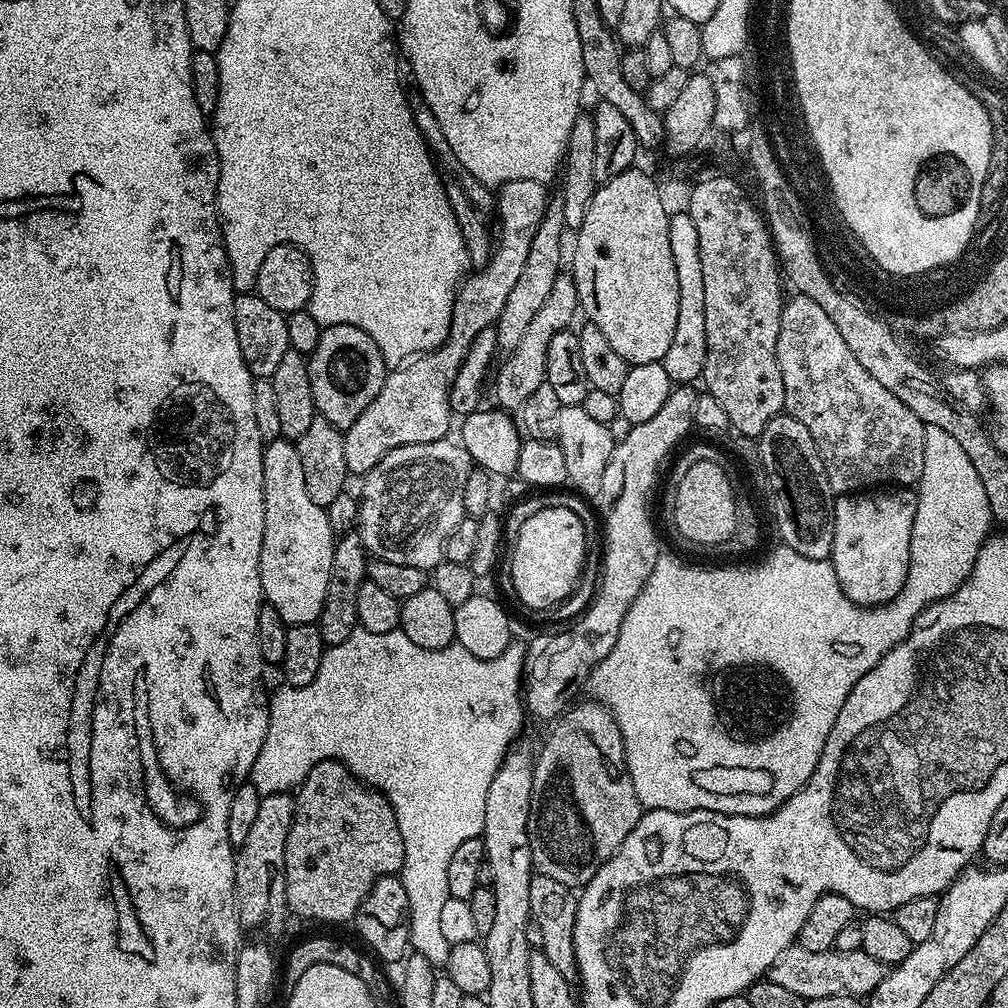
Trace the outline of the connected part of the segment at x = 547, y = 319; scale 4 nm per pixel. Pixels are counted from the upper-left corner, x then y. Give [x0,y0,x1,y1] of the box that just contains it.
[494,274,580,410]

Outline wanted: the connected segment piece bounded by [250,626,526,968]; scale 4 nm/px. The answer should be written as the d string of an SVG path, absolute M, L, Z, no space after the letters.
M357 627L350 634L350 638L346 638L346 642L338 642L337 644L325 647L324 657L322 658L322 666L318 666L318 674L314 678L314 682L310 682L310 686L302 686L301 688L290 688L287 686L280 686L280 689L275 693L271 693L268 701L268 729L266 730L266 742L262 746L262 750L258 750L258 758L254 758L254 766L250 773L250 782L260 792L261 797L273 796L275 792L291 793L293 790L299 788L300 783L304 781L304 776L310 770L314 770L314 766L318 762L323 760L338 760L341 764L347 766L359 780L364 781L369 788L374 788L378 792L384 793L384 796L390 802L390 806L394 810L394 814L398 818L398 830L402 830L402 842L408 840L408 846L404 847L403 866L399 870L400 880L406 889L406 896L410 899L409 908L409 945L411 949L419 956L426 958L434 968L445 967L448 963L449 950L451 944L446 942L446 938L443 937L442 930L439 929L440 911L442 911L443 903L447 902L450 897L449 887L447 885L446 866L450 864L450 858L454 855L454 850L458 846L462 846L462 842L466 842L470 838L480 836L484 831L484 824L486 818L486 794L490 790L490 783L493 782L494 774L500 769L500 763L504 761L506 753L513 747L512 739L520 732L520 708L522 712L522 700L516 697L516 691L519 693L522 688L522 677L524 674L524 658L526 655L525 645L519 642L513 642L508 645L506 651L502 653L498 658L493 660L483 660L482 658L474 658L474 654L470 654L470 650L466 650L458 643L452 643L449 648L443 648L442 650L426 650L422 646L414 646L414 642L410 642L410 638L406 638L406 634L399 630L394 632L387 632L386 634L370 634L370 630Z

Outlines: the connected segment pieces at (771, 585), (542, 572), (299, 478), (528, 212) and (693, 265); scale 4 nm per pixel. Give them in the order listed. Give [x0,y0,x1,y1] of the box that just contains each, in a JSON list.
[[586,424,994,816],[512,506,586,609],[260,438,337,624],[343,180,550,478],[662,210,706,386]]

